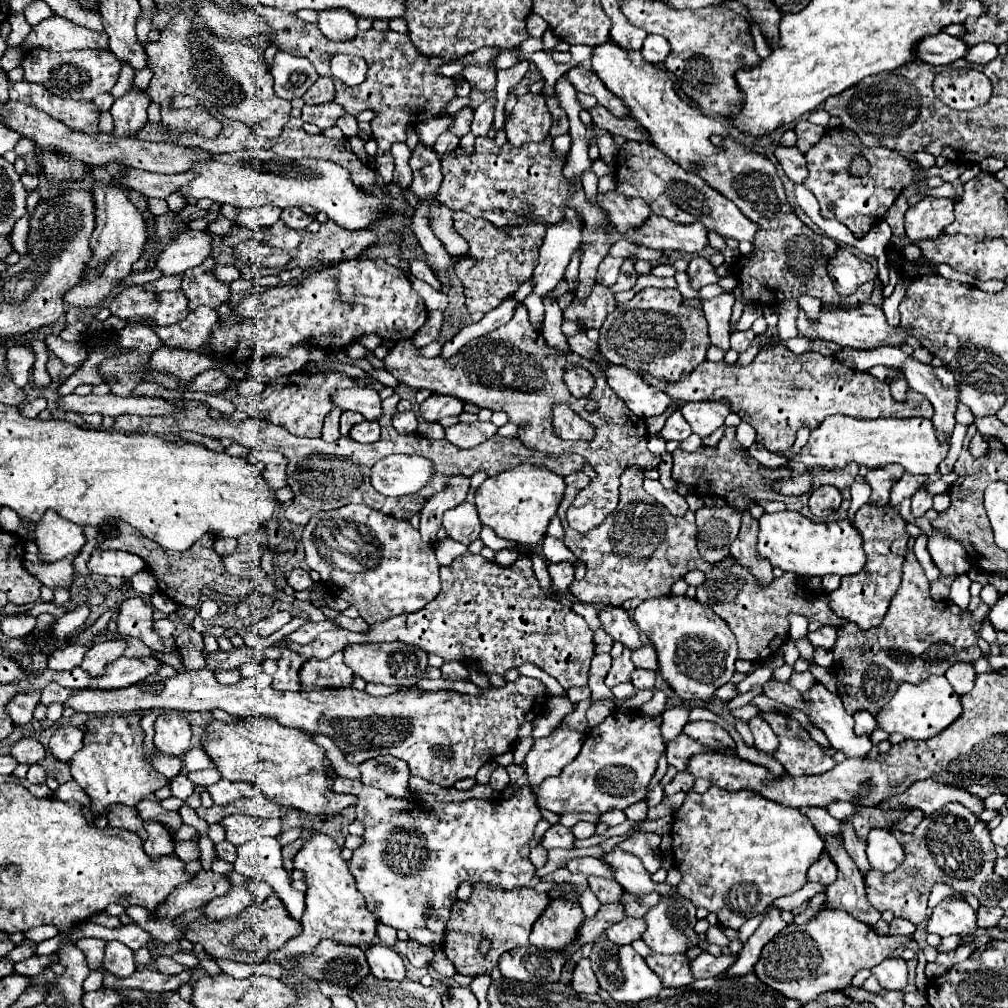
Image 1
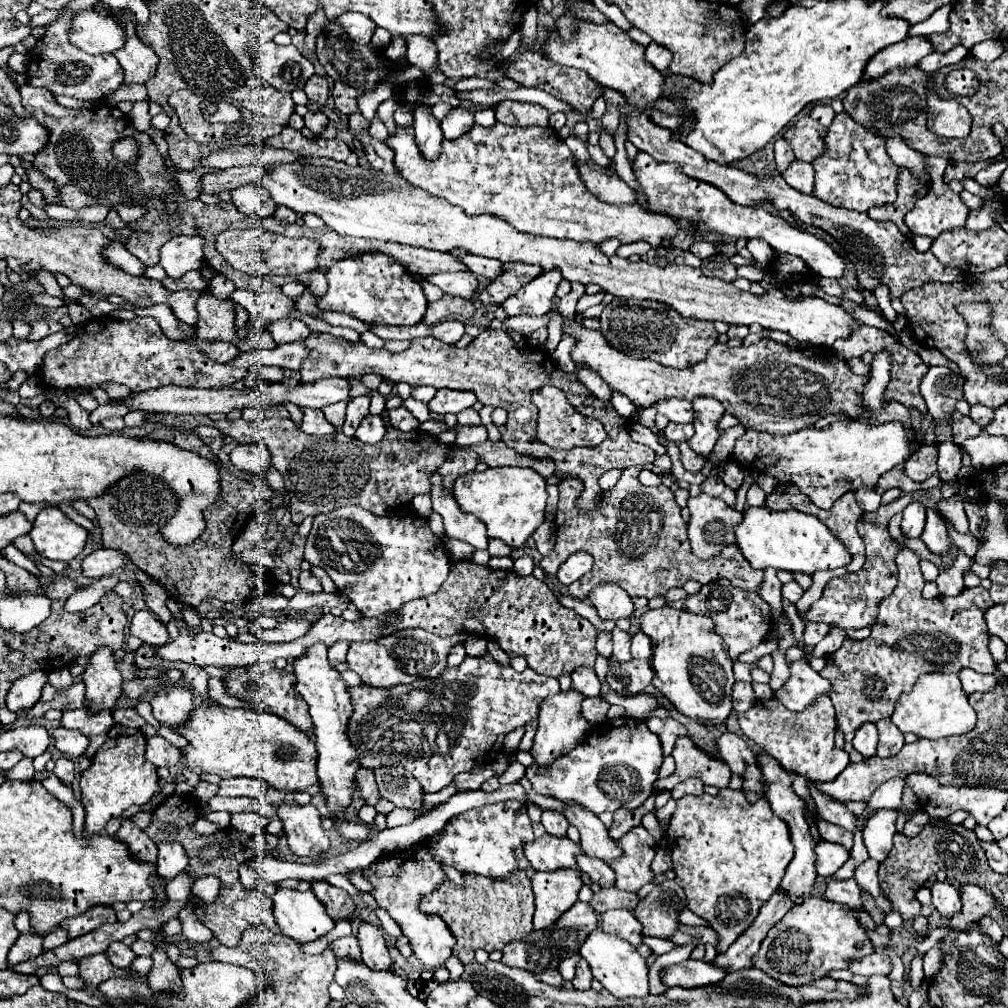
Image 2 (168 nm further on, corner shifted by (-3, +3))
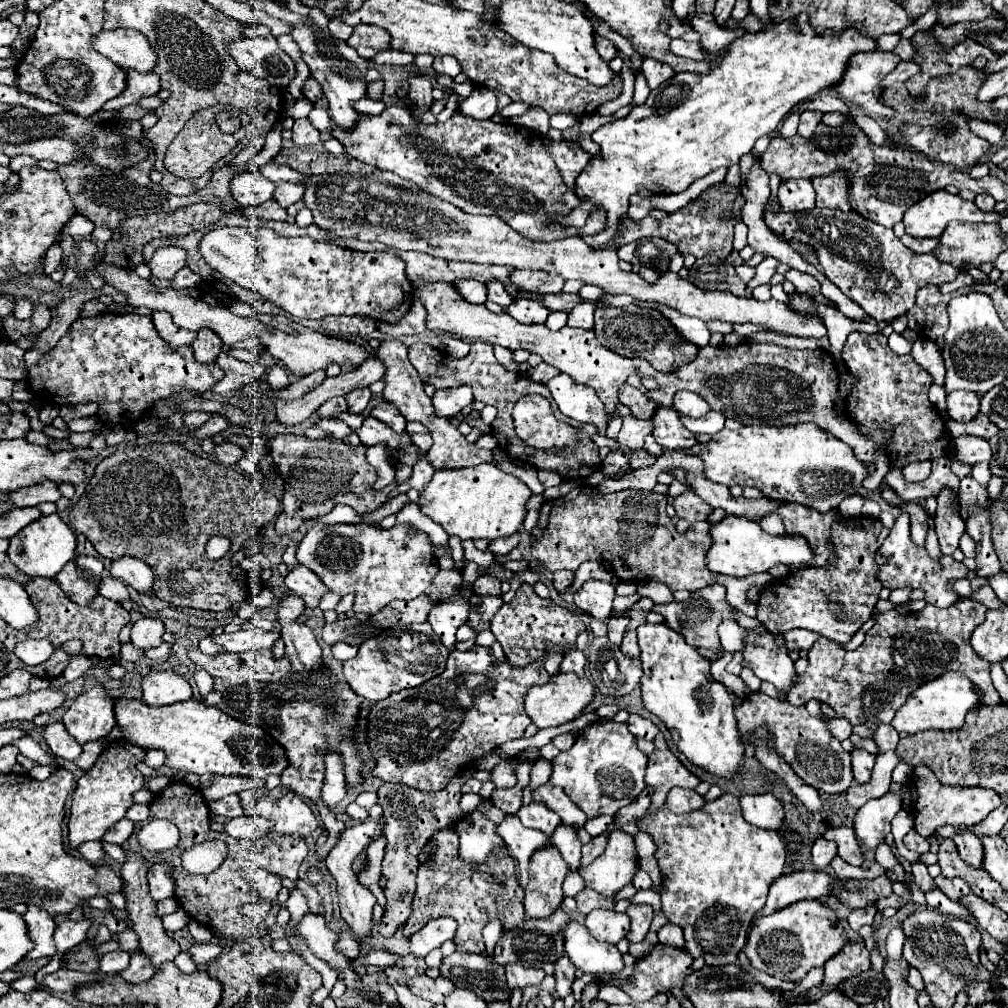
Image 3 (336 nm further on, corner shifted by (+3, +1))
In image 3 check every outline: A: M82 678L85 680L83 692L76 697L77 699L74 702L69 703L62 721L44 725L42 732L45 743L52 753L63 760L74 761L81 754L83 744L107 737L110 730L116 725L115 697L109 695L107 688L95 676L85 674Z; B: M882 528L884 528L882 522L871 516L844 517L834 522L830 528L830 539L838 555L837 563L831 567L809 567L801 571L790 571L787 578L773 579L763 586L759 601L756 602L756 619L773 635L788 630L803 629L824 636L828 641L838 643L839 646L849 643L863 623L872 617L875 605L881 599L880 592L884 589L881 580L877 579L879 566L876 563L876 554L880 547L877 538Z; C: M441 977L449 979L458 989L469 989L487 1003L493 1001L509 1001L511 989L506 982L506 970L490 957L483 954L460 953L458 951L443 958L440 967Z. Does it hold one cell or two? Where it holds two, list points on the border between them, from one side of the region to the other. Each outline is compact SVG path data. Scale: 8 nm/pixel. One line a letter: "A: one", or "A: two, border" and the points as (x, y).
A: two, border (62, 721), (61, 723), (65, 730), (81, 745)
B: one
C: one

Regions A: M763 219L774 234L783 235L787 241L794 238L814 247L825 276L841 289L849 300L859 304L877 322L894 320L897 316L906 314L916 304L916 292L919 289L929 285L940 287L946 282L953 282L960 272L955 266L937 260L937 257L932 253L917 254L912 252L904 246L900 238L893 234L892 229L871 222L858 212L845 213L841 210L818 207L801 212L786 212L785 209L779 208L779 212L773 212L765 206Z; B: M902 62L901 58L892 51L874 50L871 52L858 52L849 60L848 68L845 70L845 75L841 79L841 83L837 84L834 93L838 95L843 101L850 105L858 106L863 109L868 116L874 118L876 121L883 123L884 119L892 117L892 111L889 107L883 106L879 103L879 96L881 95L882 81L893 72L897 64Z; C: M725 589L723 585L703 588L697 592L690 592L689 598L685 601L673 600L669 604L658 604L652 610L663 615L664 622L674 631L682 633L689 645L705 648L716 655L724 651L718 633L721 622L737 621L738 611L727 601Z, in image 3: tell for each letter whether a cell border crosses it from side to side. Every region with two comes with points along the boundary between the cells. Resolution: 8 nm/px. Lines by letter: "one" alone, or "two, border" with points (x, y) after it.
A: one
B: one
C: one

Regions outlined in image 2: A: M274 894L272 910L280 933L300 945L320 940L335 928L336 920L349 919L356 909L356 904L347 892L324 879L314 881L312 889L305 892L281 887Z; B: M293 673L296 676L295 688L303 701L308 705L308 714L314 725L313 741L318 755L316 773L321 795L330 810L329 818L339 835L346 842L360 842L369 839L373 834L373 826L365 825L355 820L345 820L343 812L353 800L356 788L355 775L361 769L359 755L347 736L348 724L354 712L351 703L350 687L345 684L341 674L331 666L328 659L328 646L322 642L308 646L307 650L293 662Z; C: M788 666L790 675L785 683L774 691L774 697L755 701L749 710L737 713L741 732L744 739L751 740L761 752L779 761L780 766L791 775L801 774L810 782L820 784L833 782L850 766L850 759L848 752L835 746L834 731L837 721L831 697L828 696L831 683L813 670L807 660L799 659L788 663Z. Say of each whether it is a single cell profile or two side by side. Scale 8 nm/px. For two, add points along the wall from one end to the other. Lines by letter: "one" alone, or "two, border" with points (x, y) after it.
A: two, border (312, 889), (311, 891), (322, 903), (326, 913), (334, 921)
B: one
C: two, border (827, 693), (821, 693), (809, 705), (799, 711), (788, 709), (774, 697)

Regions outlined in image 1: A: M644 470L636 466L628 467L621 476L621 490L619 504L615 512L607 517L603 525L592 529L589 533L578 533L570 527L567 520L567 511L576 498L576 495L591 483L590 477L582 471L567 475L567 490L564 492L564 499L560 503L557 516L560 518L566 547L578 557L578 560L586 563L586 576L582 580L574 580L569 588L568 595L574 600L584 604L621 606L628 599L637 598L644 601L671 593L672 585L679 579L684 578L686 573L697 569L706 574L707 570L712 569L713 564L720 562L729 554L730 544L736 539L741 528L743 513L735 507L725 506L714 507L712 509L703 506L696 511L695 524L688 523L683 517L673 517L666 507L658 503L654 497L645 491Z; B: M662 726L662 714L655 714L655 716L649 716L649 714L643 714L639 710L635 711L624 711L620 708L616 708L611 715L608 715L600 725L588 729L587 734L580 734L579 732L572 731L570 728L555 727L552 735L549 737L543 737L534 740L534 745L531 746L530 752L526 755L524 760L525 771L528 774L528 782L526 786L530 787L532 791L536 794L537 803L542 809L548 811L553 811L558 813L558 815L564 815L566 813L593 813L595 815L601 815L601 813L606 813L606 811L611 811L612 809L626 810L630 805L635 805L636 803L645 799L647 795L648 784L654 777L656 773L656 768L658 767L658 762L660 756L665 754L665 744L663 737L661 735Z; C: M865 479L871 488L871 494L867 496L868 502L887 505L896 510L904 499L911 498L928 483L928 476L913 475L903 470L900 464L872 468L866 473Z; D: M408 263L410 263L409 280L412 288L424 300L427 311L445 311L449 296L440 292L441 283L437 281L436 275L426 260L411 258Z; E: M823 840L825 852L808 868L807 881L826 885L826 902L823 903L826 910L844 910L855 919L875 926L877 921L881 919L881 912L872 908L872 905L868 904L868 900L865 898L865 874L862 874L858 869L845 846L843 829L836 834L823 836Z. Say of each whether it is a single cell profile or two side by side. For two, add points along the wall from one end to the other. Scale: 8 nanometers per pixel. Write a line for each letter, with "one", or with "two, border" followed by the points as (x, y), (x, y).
A: two, border (695, 523), (697, 550), (704, 560), (708, 560), (712, 564)
B: two, border (585, 734), (579, 753), (561, 772), (548, 776), (537, 785), (527, 782)
C: two, border (903, 470), (889, 490), (889, 505)
D: two, border (410, 275), (424, 280), (438, 290)
E: two, border (825, 852), (836, 867), (836, 878), (826, 886)

